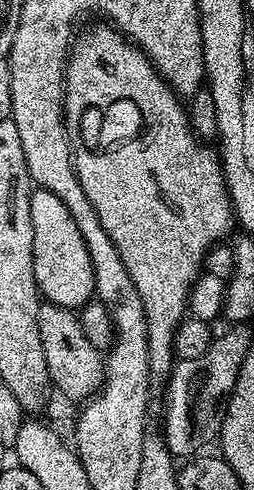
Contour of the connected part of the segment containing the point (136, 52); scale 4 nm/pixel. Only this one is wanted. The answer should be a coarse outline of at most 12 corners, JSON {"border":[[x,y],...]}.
{"border":[[125,34],[73,39],[64,98],[145,133],[72,161],[146,313],[148,368],[235,225],[219,151]]}

